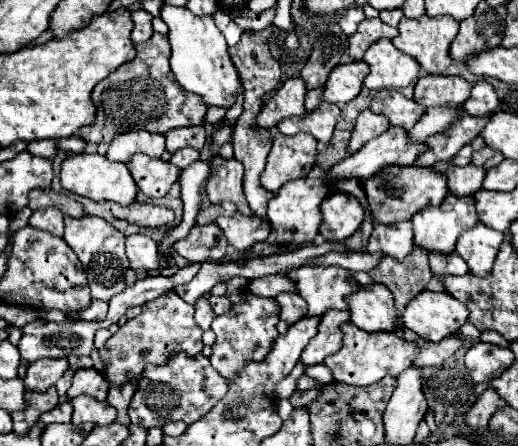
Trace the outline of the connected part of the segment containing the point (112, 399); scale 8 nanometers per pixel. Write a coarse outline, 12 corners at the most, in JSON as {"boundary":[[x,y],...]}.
{"boundary":[[112,387],[108,403],[116,407],[116,423],[130,425],[128,405],[136,387]]}

